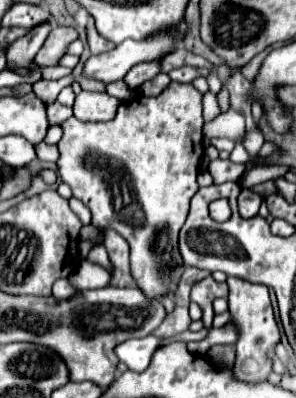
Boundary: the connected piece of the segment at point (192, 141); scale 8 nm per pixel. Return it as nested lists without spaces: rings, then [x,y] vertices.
[[[170,83],[158,97],[144,97],[138,95],[130,101],[124,101],[118,111],[116,117],[112,121],[98,121],[98,123],[82,123],[76,117],[70,117],[68,121],[62,123],[64,135],[58,143],[60,149],[60,159],[58,159],[58,173],[62,177],[62,181],[72,189],[74,197],[78,197],[92,213],[92,225],[100,227],[110,227],[114,231],[118,231],[128,243],[130,243],[130,265],[132,265],[132,277],[136,279],[138,287],[148,295],[148,297],[160,297],[164,293],[172,293],[176,289],[176,283],[184,271],[182,265],[182,257],[178,251],[178,231],[182,229],[186,215],[188,215],[188,207],[190,207],[190,199],[192,195],[198,191],[198,171],[200,171],[200,157],[204,155],[204,135],[202,135],[202,93],[196,91],[190,83]]]

